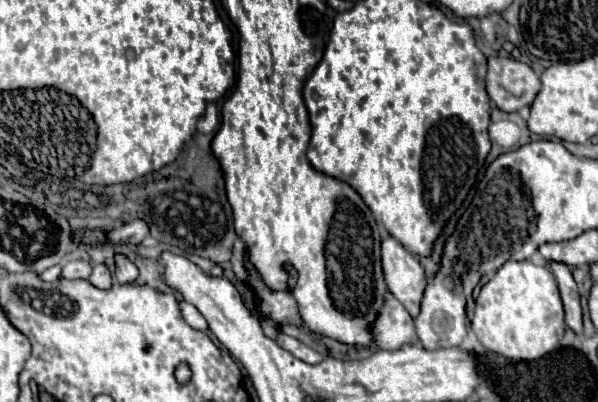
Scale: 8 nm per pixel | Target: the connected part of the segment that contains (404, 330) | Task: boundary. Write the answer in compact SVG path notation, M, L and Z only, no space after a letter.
M391 292L383 296L383 308L379 310L379 316L371 322L371 348L381 350L399 350L405 344L419 344L419 338L413 328L411 314L395 300Z

